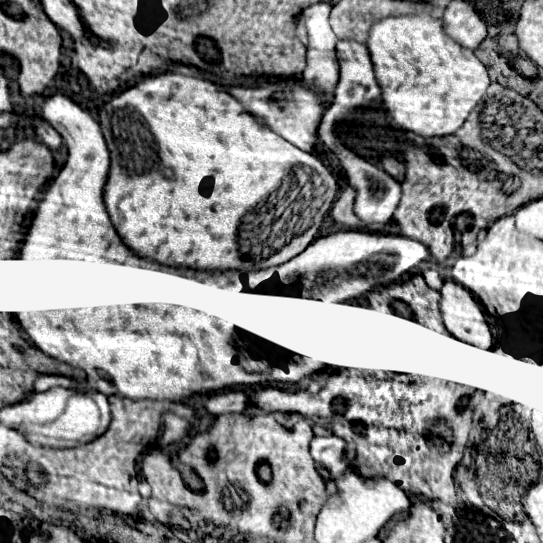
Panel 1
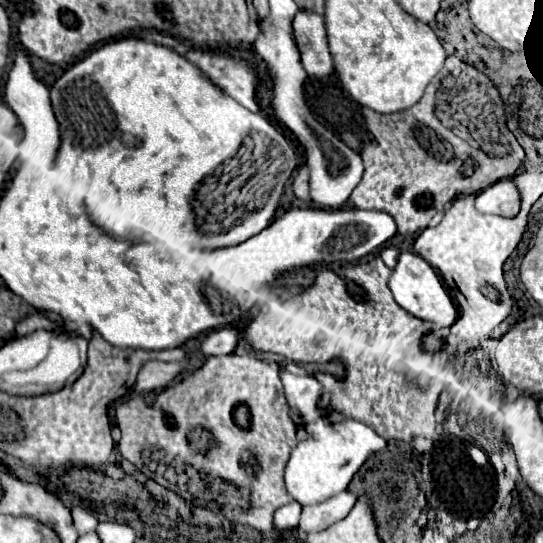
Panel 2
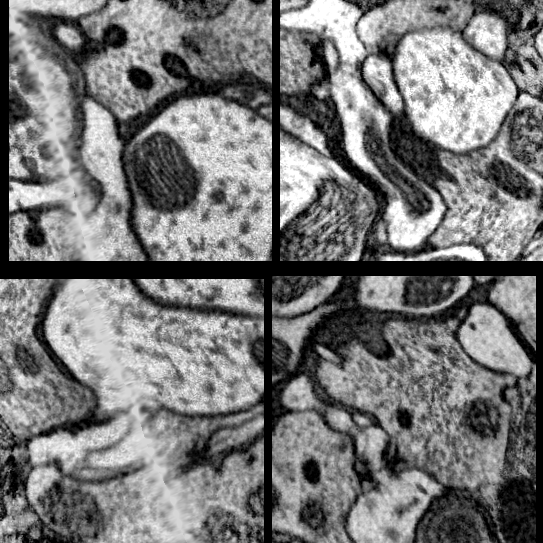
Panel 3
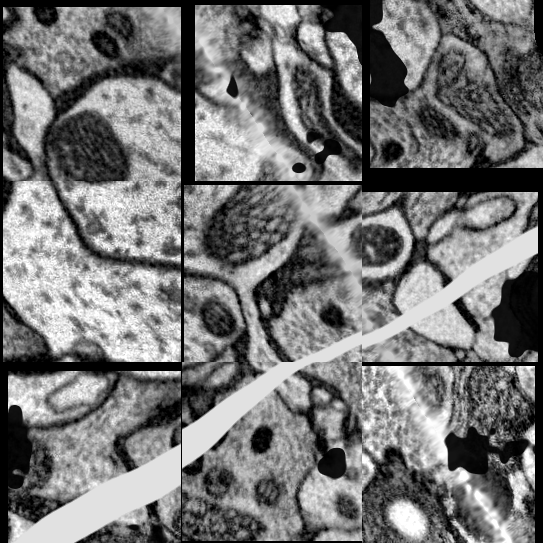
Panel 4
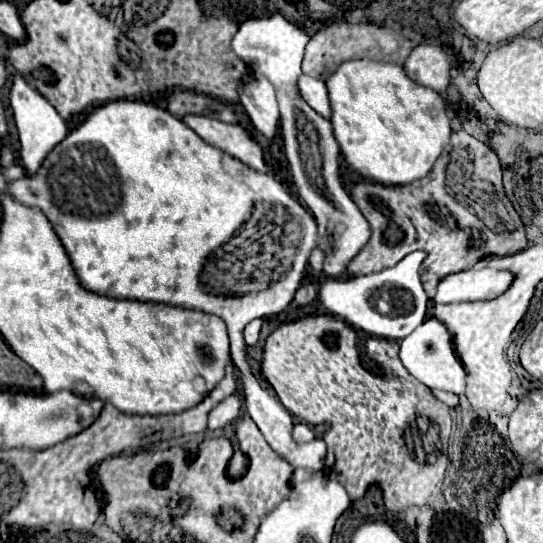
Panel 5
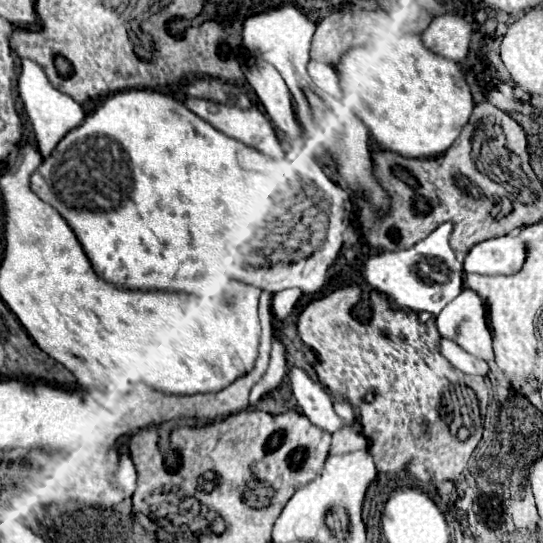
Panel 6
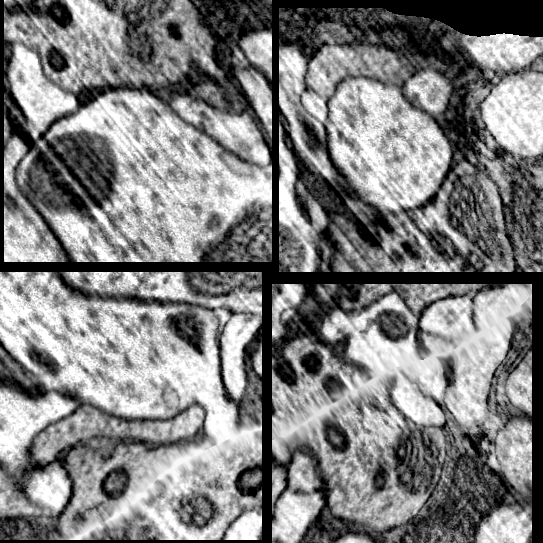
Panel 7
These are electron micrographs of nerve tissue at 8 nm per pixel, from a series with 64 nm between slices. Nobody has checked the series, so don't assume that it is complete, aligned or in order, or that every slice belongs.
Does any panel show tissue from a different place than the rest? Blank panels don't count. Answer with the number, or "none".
none

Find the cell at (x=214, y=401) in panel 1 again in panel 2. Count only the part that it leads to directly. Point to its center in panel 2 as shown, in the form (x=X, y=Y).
(x=219, y=343)

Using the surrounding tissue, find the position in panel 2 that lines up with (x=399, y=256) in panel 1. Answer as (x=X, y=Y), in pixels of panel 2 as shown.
(x=356, y=234)

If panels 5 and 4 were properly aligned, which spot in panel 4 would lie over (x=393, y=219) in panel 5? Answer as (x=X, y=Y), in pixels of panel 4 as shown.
(x=387, y=135)

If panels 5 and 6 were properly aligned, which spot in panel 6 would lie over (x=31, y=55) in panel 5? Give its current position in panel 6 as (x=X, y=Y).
(x=45, y=47)

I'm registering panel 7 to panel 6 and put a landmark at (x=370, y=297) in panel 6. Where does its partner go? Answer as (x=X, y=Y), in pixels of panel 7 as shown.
(x=320, y=347)

